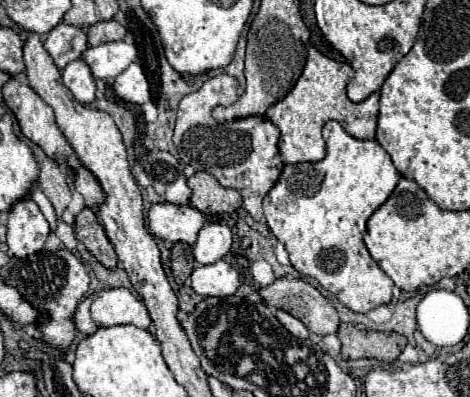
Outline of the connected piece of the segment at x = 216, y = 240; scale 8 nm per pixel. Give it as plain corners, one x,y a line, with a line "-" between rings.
208,222
194,244
194,258
198,264
214,264
228,254
232,246
232,232
228,224

